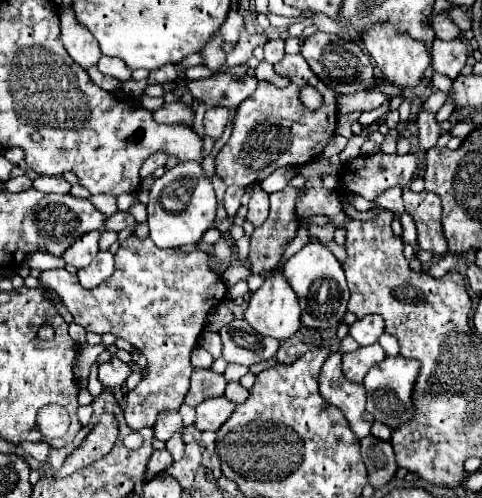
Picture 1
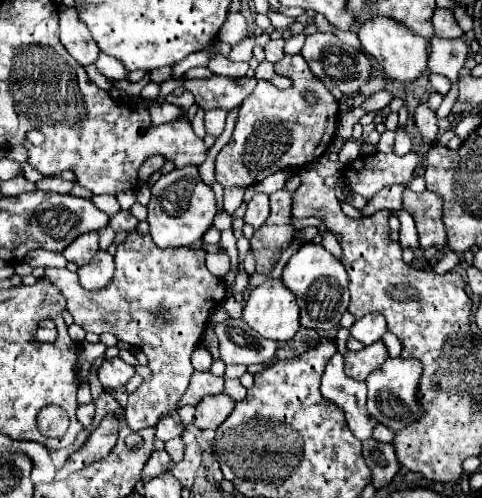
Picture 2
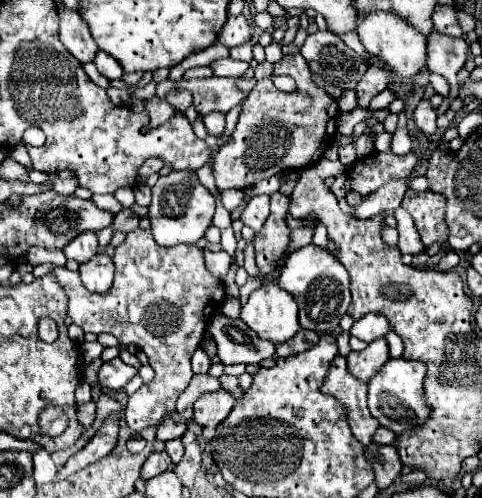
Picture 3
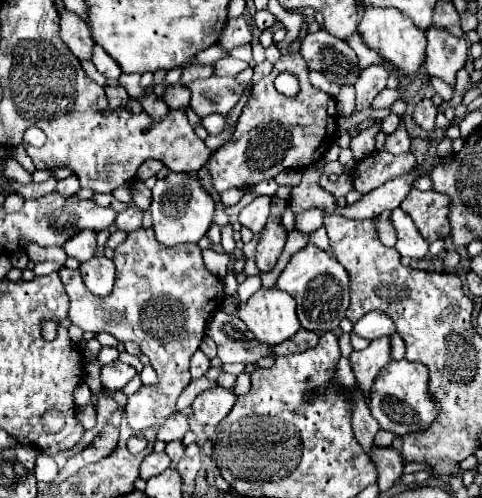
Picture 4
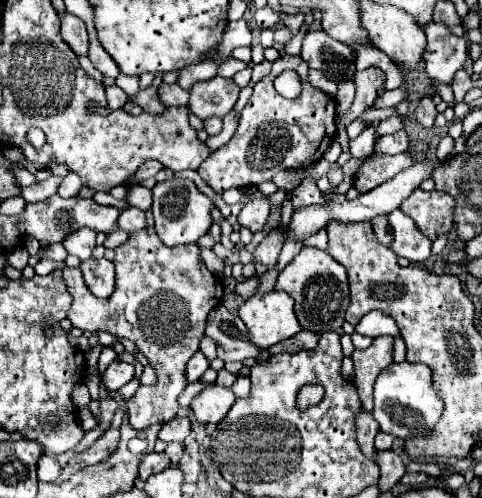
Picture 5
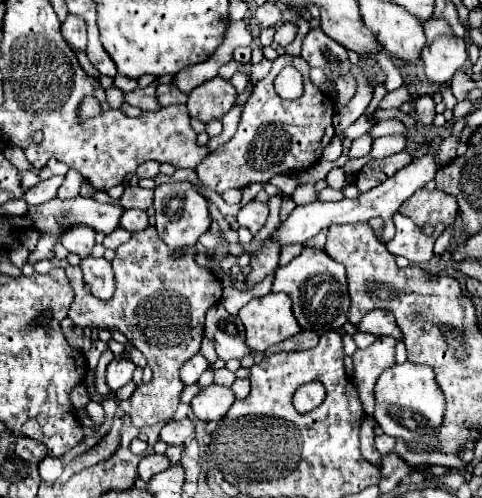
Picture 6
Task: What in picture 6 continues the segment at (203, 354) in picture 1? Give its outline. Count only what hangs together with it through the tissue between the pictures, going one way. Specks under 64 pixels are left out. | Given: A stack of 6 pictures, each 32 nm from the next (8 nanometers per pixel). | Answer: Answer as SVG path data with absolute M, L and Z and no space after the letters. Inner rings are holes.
M198 352L198 354L194 354L186 364L184 364L184 368L182 368L182 378L184 378L184 384L194 384L198 378L200 378L200 374L204 372L204 370L208 370L210 368L210 364L208 364L208 360Z

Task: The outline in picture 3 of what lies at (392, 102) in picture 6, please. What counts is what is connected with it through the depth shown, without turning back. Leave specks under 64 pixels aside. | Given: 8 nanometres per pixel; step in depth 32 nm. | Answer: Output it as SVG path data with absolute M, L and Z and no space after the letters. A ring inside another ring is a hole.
M382 90L380 94L376 94L376 96L370 100L370 104L368 104L366 108L368 108L368 110L382 110L382 108L388 108L394 98L396 98L396 94L394 94L392 90Z

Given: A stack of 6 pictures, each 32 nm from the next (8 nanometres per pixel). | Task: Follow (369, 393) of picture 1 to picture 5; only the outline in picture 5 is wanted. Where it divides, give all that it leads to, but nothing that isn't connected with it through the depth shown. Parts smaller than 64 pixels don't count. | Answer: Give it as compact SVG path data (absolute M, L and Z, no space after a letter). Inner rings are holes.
M394 362L380 372L374 384L374 410L372 416L380 424L380 430L398 436L424 436L438 422L442 412L440 398L432 388L432 372L426 364Z

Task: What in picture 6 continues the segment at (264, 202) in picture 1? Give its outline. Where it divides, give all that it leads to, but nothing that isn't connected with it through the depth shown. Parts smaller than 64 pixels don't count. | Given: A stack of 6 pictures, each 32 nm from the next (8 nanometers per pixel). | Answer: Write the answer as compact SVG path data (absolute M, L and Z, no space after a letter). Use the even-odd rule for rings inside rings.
M250 200L246 206L242 206L242 210L238 212L238 224L248 228L252 234L256 234L268 218L268 204L260 202L260 200Z

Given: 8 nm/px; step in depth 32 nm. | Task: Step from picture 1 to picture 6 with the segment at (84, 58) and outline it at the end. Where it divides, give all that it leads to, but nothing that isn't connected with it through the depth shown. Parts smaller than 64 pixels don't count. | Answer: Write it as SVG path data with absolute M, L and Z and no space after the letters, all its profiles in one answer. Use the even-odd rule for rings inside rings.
M68 14L62 24L62 36L74 50L86 52L86 24L84 20L80 20L80 16Z

